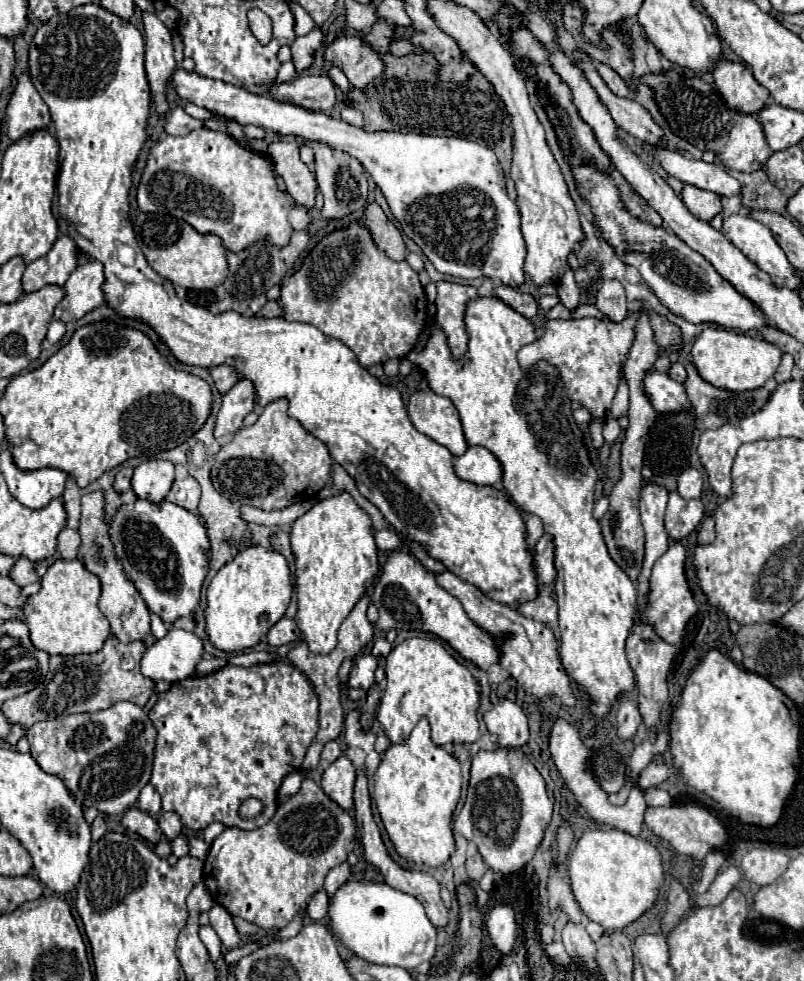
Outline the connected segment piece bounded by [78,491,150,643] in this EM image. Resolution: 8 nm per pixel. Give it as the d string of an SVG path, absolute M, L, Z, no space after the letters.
M94 491L94 493L88 493L82 497L82 519L80 519L82 545L78 549L78 557L84 561L88 571L98 575L98 579L102 583L102 597L100 597L98 607L106 615L106 619L110 621L112 633L122 643L146 641L150 637L148 607L146 607L144 599L140 597L140 593L136 591L136 587L132 585L132 581L128 581L128 577L124 575L120 563L116 563L112 543L108 539L108 523L102 521L102 507L104 507L104 493L102 491Z

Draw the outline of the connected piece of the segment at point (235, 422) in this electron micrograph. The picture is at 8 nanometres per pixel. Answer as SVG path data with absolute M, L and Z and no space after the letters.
M238 381L232 391L228 391L222 397L220 411L216 415L216 425L214 425L214 437L226 437L236 433L242 427L244 417L254 409L254 391L252 383L248 381Z

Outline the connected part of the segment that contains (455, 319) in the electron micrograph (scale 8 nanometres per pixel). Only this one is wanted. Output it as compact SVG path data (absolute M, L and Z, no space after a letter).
M436 283L436 315L434 323L438 329L446 333L448 347L454 359L460 359L468 351L468 333L464 325L464 313L472 299L478 299L478 291L474 287L458 285L458 283Z

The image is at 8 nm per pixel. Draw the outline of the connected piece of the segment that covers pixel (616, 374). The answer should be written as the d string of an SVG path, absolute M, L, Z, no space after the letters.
M628 315L622 323L612 321L598 321L598 319L572 319L572 321L548 321L544 337L536 339L536 343L530 343L520 349L518 359L524 369L528 369L532 363L546 359L552 363L568 389L568 395L572 401L578 401L580 405L588 407L592 417L600 417L610 407L618 381L620 381L620 365L626 361L628 349L634 339L634 323L636 315Z

